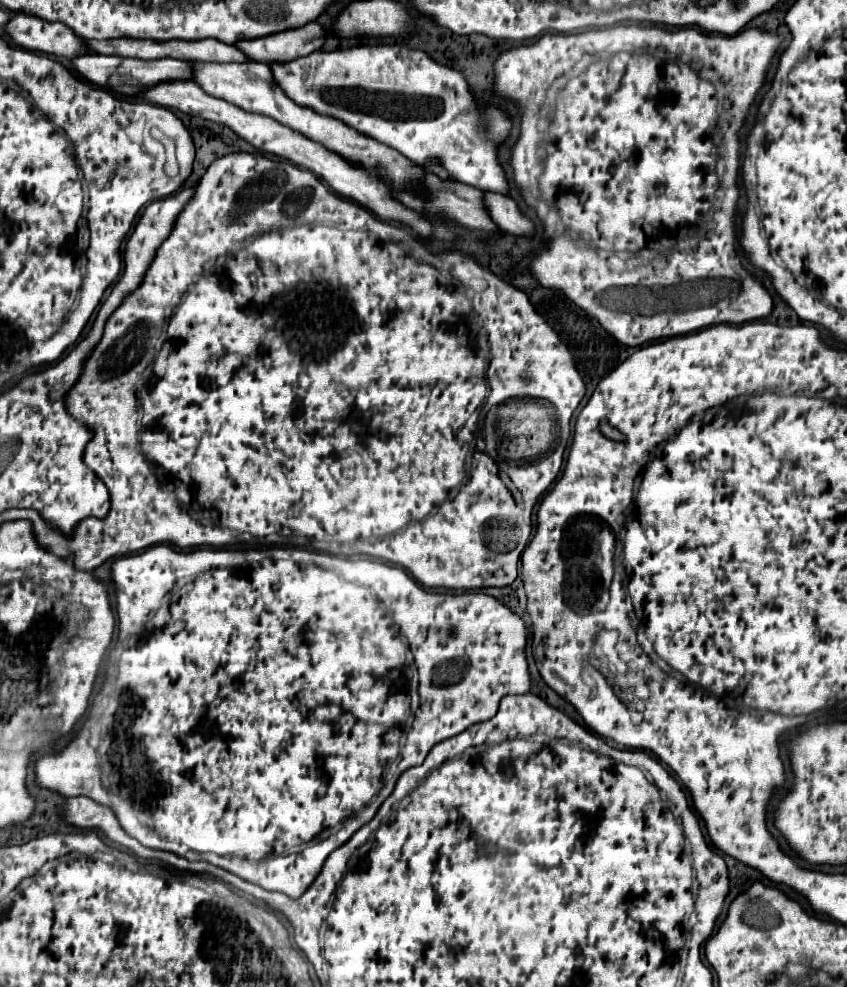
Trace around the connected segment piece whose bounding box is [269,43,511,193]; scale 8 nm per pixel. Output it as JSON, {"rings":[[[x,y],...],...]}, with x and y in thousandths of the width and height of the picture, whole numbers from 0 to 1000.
{"rings":[[[464,44],[464,46],[421,46],[421,48],[414,48],[414,50],[403,50],[403,52],[391,52],[391,54],[386,54],[386,52],[372,52],[372,54],[362,56],[362,58],[353,58],[353,60],[339,62],[339,64],[320,64],[318,68],[320,68],[320,74],[322,74],[325,84],[336,92],[336,96],[339,96],[341,100],[348,100],[351,106],[365,108],[365,110],[370,110],[370,112],[377,114],[377,117],[386,117],[386,119],[403,121],[407,127],[417,129],[419,133],[424,133],[424,135],[429,135],[429,137],[433,137],[433,139],[438,139],[438,141],[443,141],[443,143],[447,143],[447,145],[452,145],[452,147],[457,147],[457,149],[469,151],[473,157],[478,157],[481,161],[485,161],[485,163],[492,165],[492,167],[502,167],[504,163],[516,161],[518,167],[521,167],[530,177],[535,177],[535,181],[540,181],[540,183],[547,183],[547,185],[554,185],[554,187],[558,187],[558,189],[566,189],[568,194],[599,196],[599,191],[601,191],[601,189],[599,189],[599,181],[596,181],[596,175],[594,175],[594,171],[591,171],[591,167],[589,167],[589,161],[587,161],[587,147],[601,137],[601,129],[603,129],[599,117],[596,117],[594,112],[584,110],[584,108],[575,108],[573,112],[566,112],[566,110],[561,108],[558,96],[556,96],[554,90],[551,90],[549,78],[547,78],[542,72],[537,72],[537,70],[530,70],[530,68],[523,68],[523,66],[514,64],[504,54],[499,54],[499,52],[495,52],[495,50],[483,50],[481,46],[471,46],[471,44]]]}

